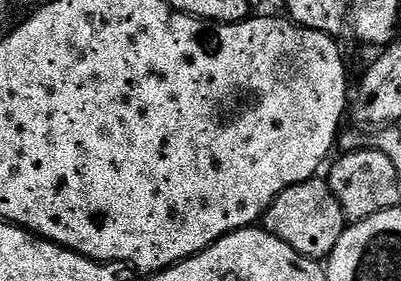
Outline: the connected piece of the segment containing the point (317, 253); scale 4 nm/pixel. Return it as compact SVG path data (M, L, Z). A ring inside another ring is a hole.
M321 176L284 190L269 205L263 219L263 228L268 234L274 234L283 240L283 244L295 248L295 252L314 260L328 259L335 244L339 244L339 236L343 236L346 225L347 217L339 200L333 195L328 181Z

